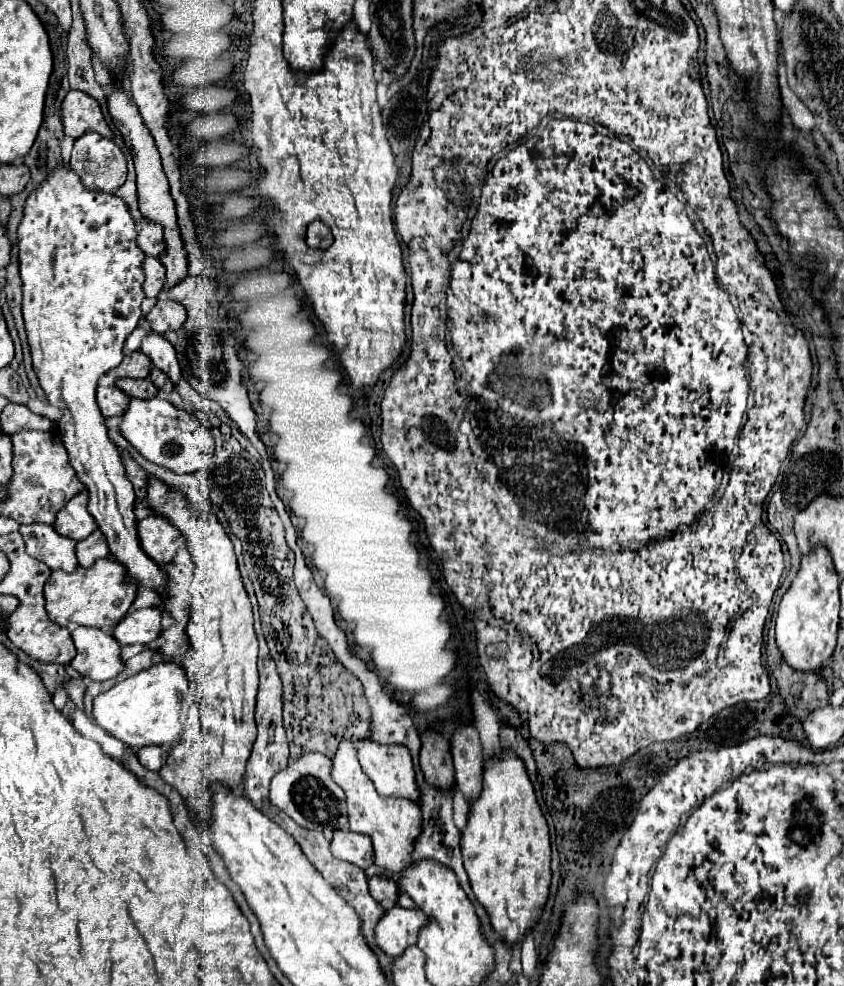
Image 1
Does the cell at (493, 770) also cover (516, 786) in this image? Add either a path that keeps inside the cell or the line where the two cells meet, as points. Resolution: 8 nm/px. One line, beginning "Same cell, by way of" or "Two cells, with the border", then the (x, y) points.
Same cell, by way of (502, 777)

